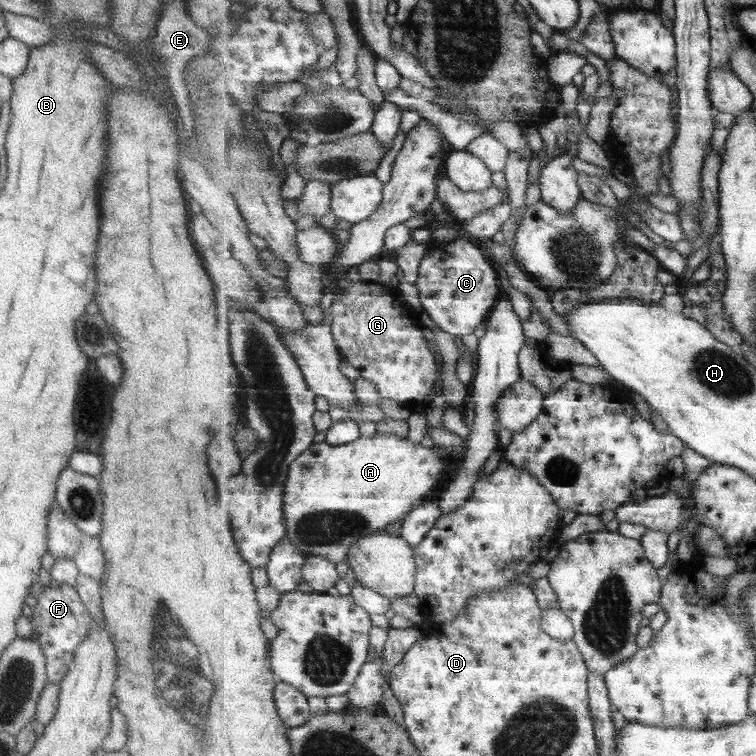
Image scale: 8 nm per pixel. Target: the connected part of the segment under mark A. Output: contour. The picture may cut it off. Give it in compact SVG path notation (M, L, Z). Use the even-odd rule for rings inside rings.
M375 434L373 438L359 438L349 444L332 445L326 440L313 443L294 463L291 463L290 473L286 484L286 496L284 497L284 511L288 524L288 534L296 547L305 551L308 556L324 556L327 560L339 564L346 560L350 554L350 548L362 538L367 538L380 530L385 530L389 524L395 524L404 520L415 507L418 507L439 484L441 476L445 472L445 460L439 458L435 449L427 448L420 443L413 443L409 438L399 438L391 434Z

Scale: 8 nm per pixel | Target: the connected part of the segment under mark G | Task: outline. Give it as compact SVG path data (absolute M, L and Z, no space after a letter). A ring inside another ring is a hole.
M341 279L338 285L340 286L338 296L327 314L331 317L332 333L343 358L360 371L360 376L374 383L381 398L392 398L401 405L414 402L426 405L429 398L441 395L439 375L442 362L441 366L437 367L425 339L427 334L430 334L421 329L419 313L403 302L394 288L385 287L380 283L363 281L351 283L347 279ZM425 395L428 395L427 399L421 401L420 396Z

